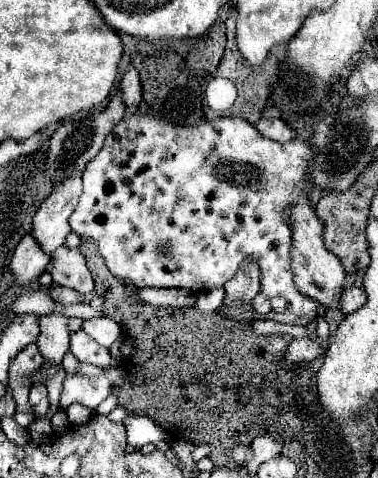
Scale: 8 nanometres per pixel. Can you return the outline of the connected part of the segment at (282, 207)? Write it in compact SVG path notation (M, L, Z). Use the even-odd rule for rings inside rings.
M145 113L145 115L131 115L123 119L105 139L103 149L97 153L97 157L93 157L83 173L83 193L79 199L77 209L73 211L73 217L69 219L71 229L77 235L85 235L91 237L97 243L97 249L101 253L101 257L105 259L109 271L123 279L129 281L137 287L177 287L177 289L187 289L193 293L203 293L203 291L211 291L217 287L223 287L239 269L239 265L251 257L261 271L261 293L267 295L267 299L271 301L271 307L275 313L293 313L301 319L317 319L317 309L321 307L319 301L299 293L295 289L293 283L293 273L291 273L291 247L293 247L293 233L291 227L287 225L285 213L289 207L293 207L299 197L307 197L311 185L307 183L307 169L309 169L309 155L311 155L311 147L307 141L303 139L293 139L289 143L277 143L271 141L267 137L263 137L249 121L241 119L241 117L219 117L215 121L201 121L199 127L195 125L171 125L165 121L159 121L157 117Z

